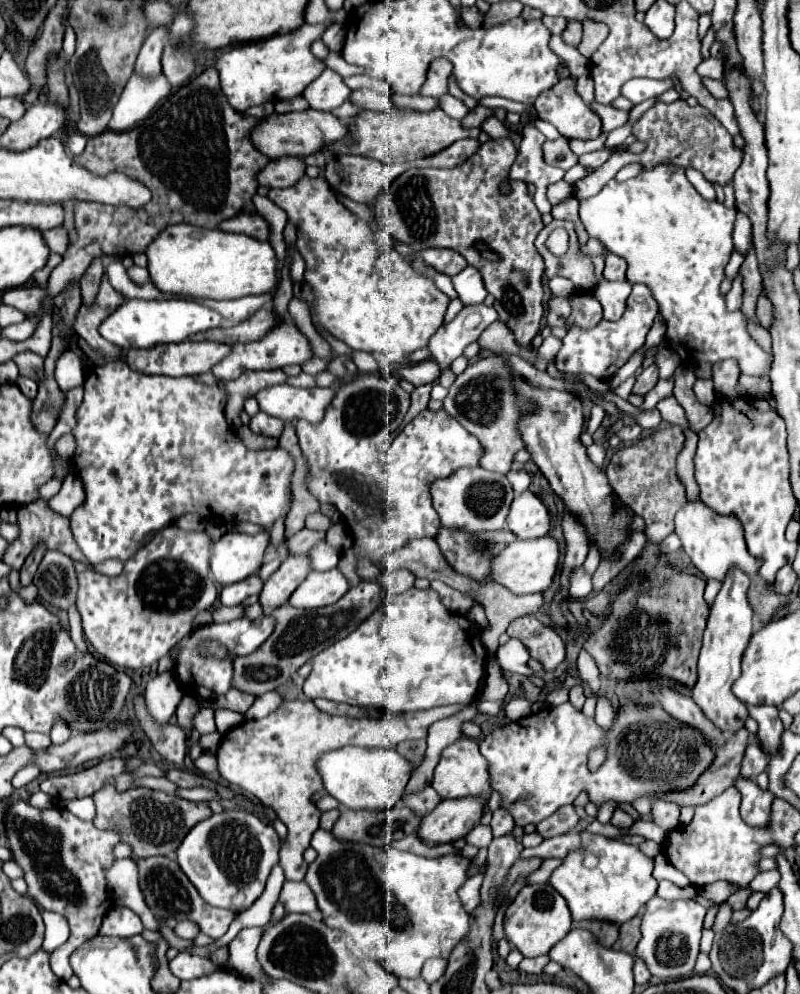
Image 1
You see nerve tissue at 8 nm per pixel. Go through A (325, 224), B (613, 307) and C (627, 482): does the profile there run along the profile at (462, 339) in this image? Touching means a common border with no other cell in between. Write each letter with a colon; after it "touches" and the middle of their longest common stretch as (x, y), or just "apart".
A: touches (433, 334)
B: apart
C: apart

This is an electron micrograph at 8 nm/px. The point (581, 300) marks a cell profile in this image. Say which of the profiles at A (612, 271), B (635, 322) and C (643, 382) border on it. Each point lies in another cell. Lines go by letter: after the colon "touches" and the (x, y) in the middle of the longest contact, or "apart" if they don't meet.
A: apart
B: touches (584, 327)
C: apart

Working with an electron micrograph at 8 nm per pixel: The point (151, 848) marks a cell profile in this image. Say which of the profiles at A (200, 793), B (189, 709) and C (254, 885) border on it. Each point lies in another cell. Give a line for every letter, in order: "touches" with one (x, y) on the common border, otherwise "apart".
A: touches (188, 800)
B: apart
C: touches (190, 830)

